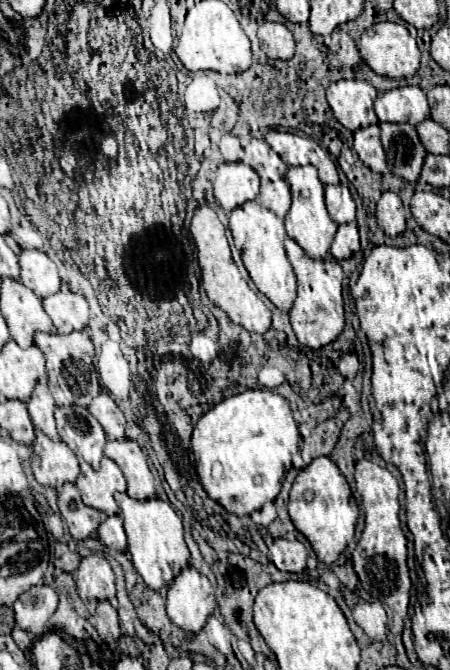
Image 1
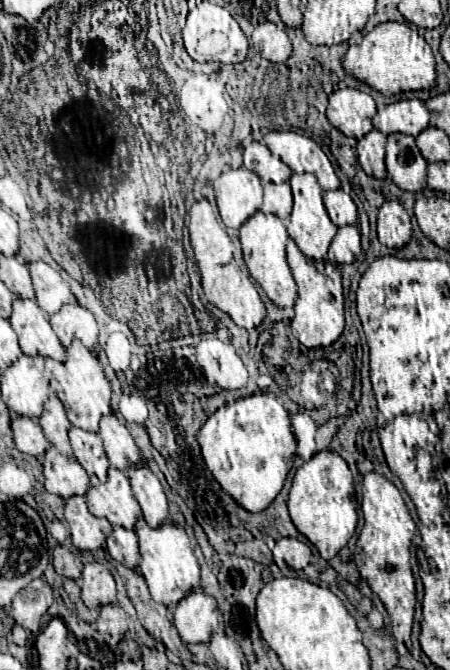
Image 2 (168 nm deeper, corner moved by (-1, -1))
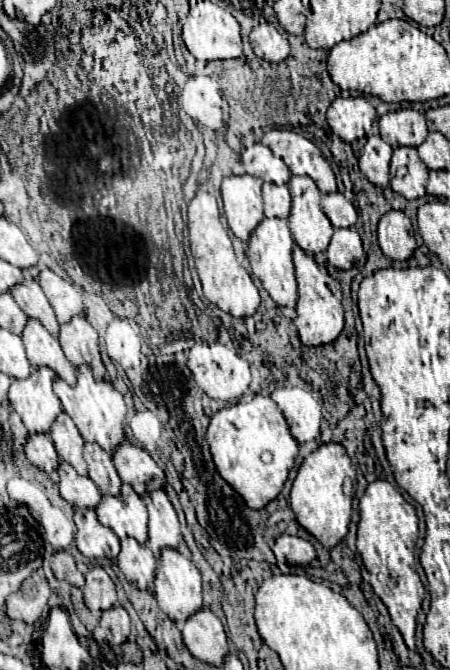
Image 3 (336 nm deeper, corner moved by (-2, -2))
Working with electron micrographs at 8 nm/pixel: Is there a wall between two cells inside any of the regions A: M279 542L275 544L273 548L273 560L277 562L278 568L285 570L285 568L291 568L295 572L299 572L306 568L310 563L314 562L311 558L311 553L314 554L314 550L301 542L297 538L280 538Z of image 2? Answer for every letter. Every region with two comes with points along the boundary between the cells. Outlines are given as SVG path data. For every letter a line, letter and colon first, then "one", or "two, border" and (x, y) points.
A: one

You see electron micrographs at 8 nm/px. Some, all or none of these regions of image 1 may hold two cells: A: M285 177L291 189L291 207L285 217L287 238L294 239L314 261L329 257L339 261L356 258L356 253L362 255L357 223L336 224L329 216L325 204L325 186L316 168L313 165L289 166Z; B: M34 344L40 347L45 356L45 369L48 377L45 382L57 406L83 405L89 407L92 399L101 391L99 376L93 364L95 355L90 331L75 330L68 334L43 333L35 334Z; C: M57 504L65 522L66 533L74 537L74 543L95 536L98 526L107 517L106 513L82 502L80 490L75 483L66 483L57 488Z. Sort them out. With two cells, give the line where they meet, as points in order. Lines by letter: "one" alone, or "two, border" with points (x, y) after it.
A: two, border (338, 224), (328, 250), (330, 256)
B: one
C: one

